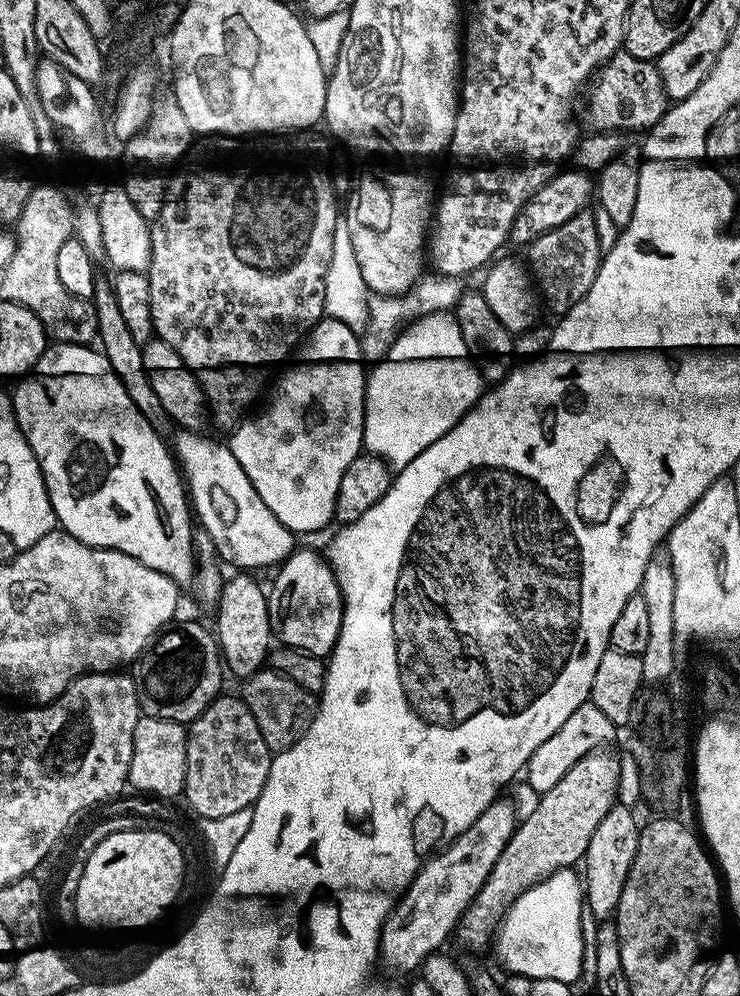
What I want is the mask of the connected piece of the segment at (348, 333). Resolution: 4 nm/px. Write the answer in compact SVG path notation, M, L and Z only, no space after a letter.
M321 318L308 333L299 352L287 365L288 373L277 382L276 393L265 406L264 412L245 419L230 436L234 458L238 458L238 466L246 470L246 478L254 482L258 498L262 498L262 502L270 506L270 514L274 514L274 518L278 518L278 522L282 522L282 526L294 534L320 532L328 523L333 523L342 474L346 474L346 466L350 466L350 462L354 462L354 458L361 455L364 448L366 387L362 340L356 332L350 330L350 326L346 326L346 322Z

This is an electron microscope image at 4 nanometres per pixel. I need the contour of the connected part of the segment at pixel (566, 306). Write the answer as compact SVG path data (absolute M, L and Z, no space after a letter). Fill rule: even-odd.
M576 227L556 228L552 232L537 236L526 248L526 267L539 295L549 300L548 308L556 312L555 314L568 312L573 304L584 300L590 286L594 286L594 278L600 269L602 247L600 248L599 230Z

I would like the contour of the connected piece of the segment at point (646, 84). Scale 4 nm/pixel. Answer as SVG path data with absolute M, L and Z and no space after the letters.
M623 50L615 52L609 60L604 61L591 85L592 97L588 100L589 129L593 133L619 133L624 128L651 129L662 115L662 108L656 105L652 97L652 87L655 89L657 84L658 77L651 63L634 58Z

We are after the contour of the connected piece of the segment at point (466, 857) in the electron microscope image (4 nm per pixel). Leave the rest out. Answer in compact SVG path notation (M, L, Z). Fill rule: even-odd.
M498 798L478 814L476 821L456 839L451 841L443 850L437 851L431 858L425 859L420 865L407 890L397 899L396 906L384 923L384 931L380 933L380 951L378 953L382 964L388 968L397 968L400 972L412 972L423 965L424 960L432 953L441 951L448 940L448 935L457 931L464 912L474 902L478 890L490 878L490 870L494 870L494 862L498 862L498 854L506 850L506 842L514 834L518 823L516 805L511 799Z

